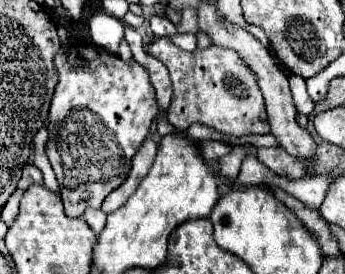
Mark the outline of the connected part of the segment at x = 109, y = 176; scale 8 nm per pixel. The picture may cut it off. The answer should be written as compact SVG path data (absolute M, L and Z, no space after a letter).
M68 45L60 47L54 58L60 79L48 113L48 143L46 153L56 173L64 211L70 217L82 217L88 207L98 209L106 195L110 195L128 175L136 147L146 139L152 121L158 115L156 93L150 83L148 69L136 61L124 61L96 45Z

